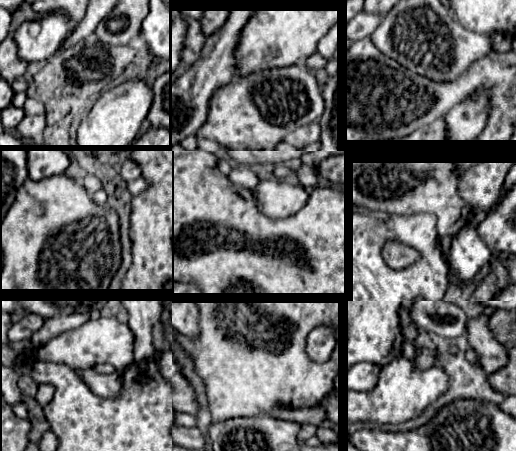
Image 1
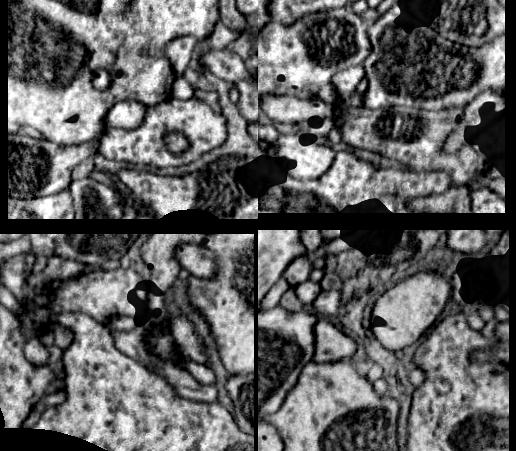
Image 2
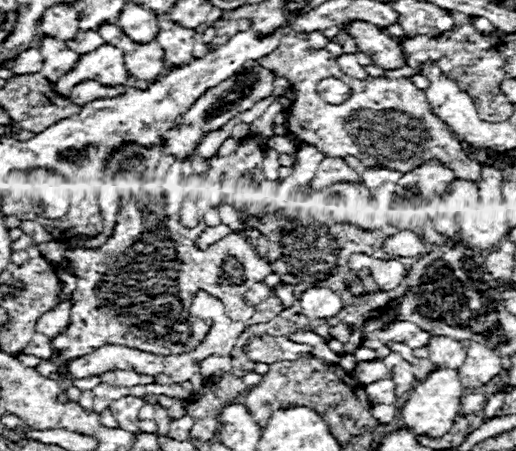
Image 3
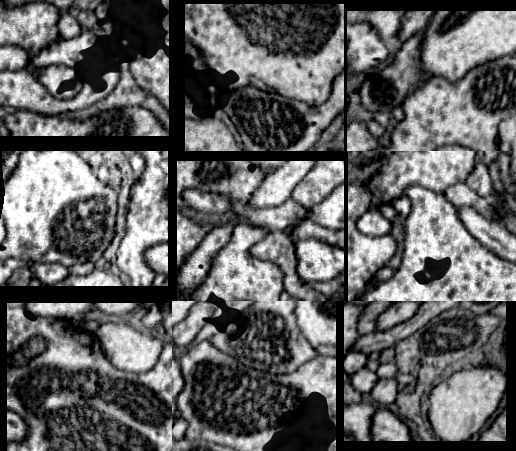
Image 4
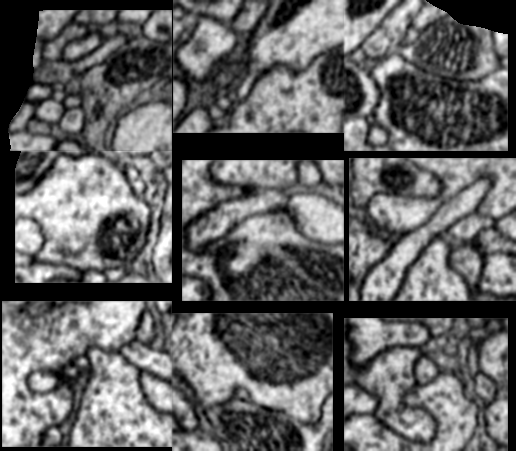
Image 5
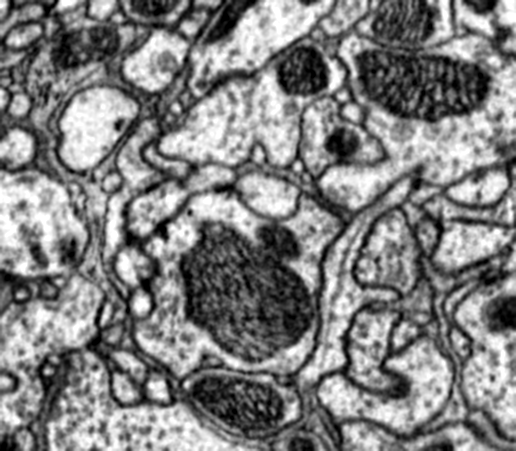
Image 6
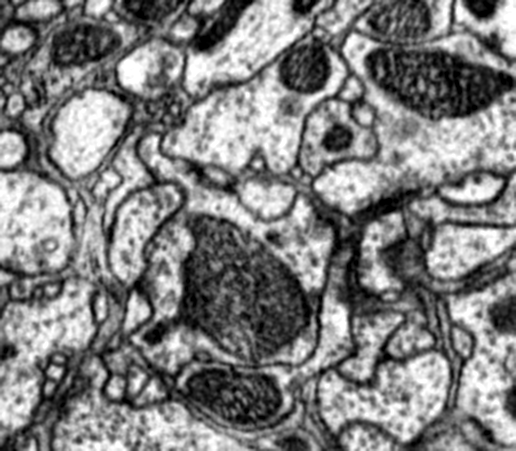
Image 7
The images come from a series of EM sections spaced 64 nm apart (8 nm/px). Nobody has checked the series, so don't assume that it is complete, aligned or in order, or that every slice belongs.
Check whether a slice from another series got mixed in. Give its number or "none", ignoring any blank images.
3

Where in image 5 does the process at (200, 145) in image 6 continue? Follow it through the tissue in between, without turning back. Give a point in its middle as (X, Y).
(284, 101)

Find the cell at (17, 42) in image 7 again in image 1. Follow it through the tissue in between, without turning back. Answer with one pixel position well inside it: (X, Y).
(39, 40)

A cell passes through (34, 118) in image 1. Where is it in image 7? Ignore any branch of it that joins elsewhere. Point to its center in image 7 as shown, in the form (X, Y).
(17, 104)

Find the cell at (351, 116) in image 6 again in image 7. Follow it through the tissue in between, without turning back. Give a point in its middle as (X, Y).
(363, 113)

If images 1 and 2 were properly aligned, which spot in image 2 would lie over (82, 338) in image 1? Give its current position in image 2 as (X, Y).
(104, 289)

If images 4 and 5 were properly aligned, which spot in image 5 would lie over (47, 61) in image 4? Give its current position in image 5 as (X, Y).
(404, 406)

